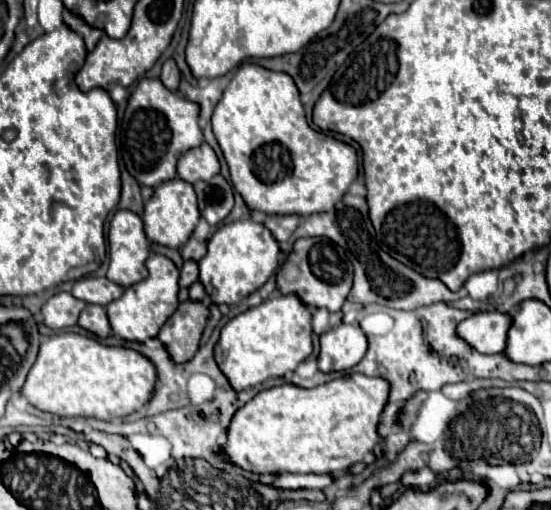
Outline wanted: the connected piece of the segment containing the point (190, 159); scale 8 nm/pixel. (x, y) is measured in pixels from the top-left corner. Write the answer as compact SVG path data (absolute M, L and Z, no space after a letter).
M207 142L197 146L195 150L187 150L187 154L183 154L177 164L179 178L191 184L195 184L197 180L211 180L215 174L219 174L219 170L221 164L215 156L215 150Z

